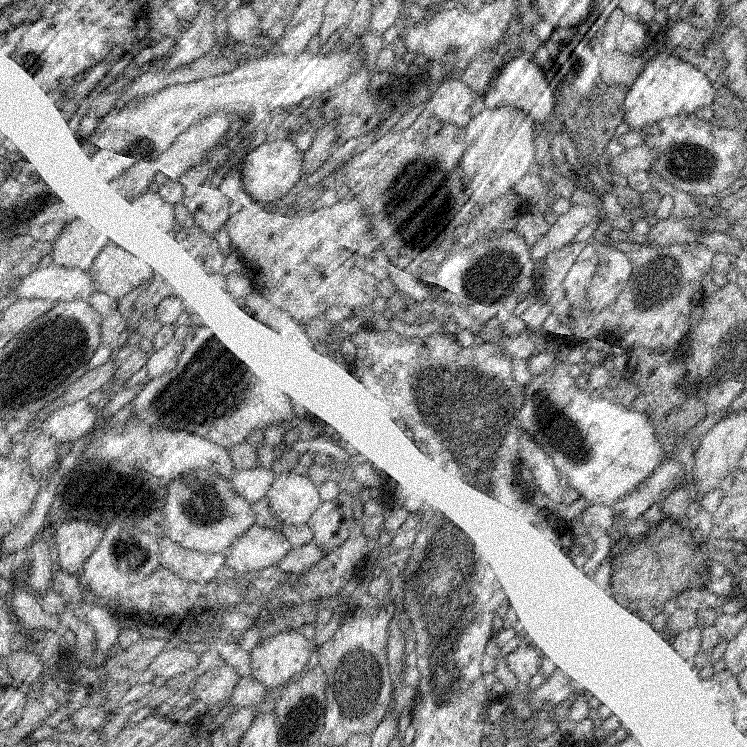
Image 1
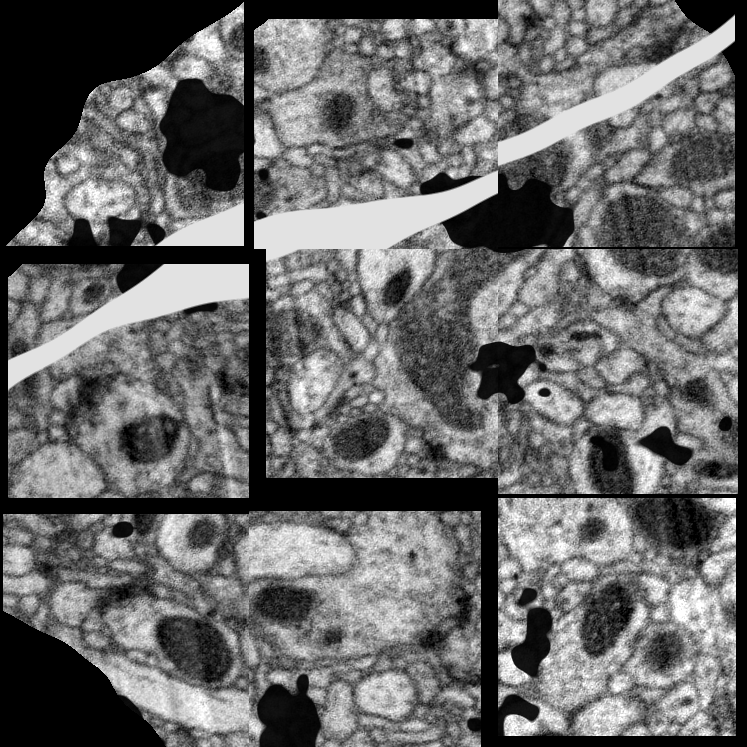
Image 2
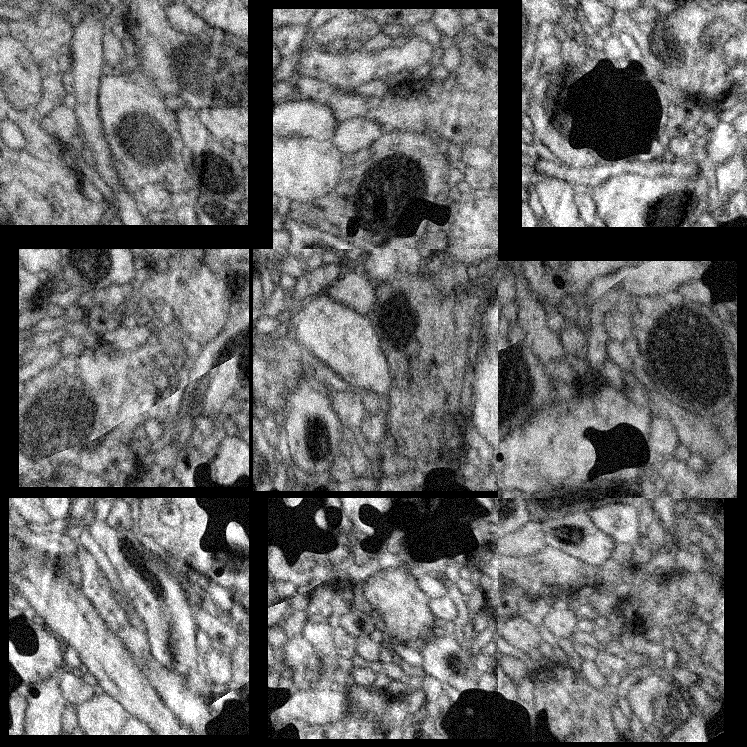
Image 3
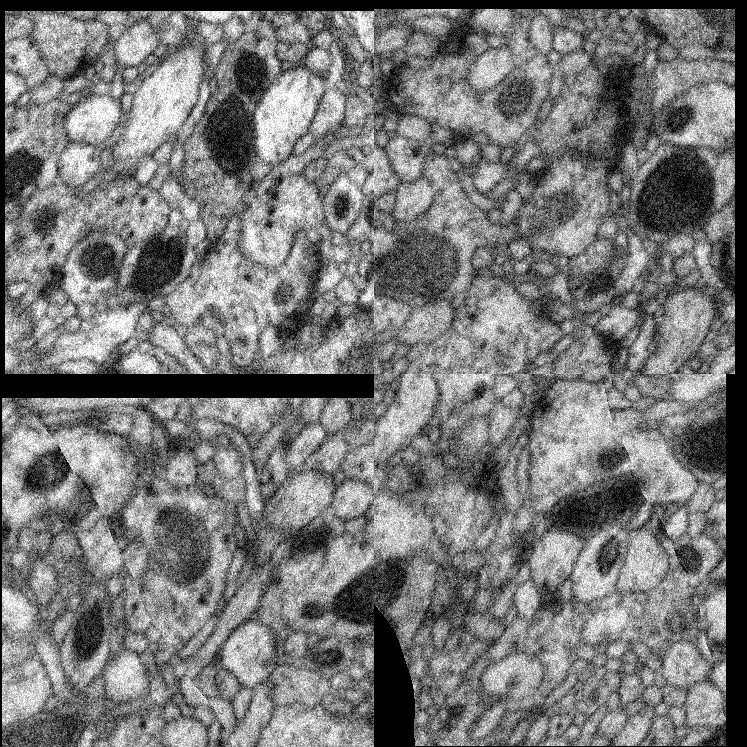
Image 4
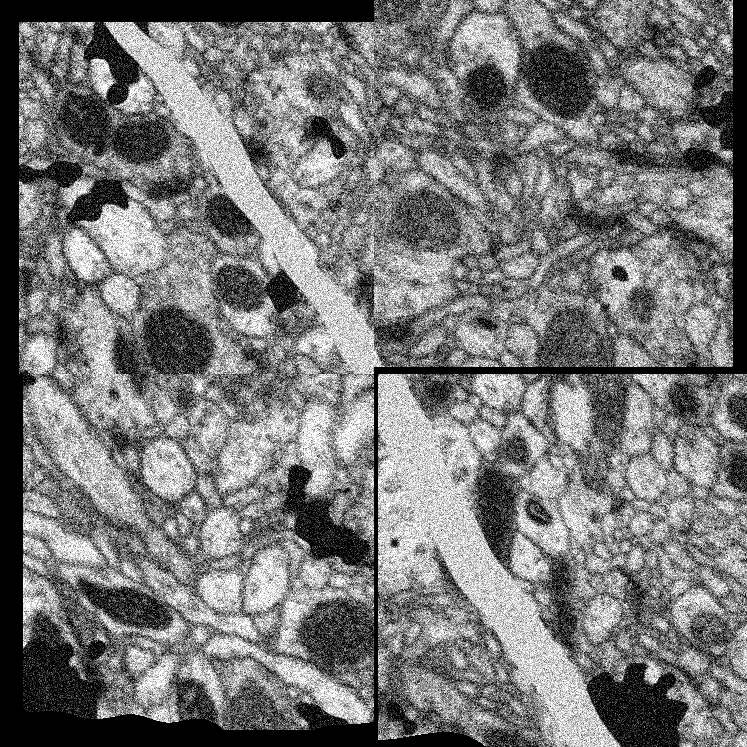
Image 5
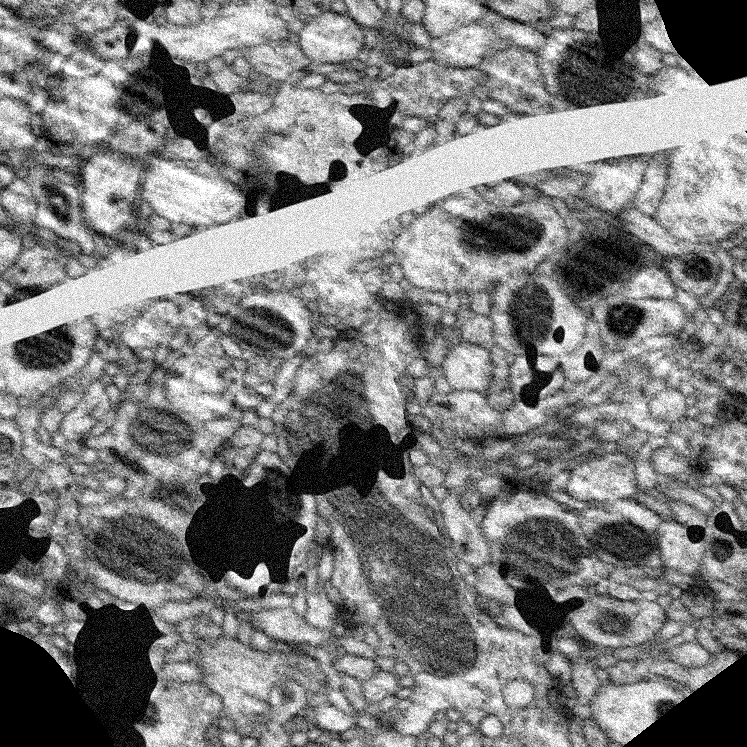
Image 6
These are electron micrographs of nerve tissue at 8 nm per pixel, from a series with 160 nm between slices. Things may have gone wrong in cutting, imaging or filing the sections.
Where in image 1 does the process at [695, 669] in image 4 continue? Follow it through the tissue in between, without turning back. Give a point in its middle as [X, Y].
[217, 686]

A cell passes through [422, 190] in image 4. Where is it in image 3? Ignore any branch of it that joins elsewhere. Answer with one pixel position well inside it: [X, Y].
[179, 17]

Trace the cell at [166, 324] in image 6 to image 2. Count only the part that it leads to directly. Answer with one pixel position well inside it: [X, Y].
[220, 453]

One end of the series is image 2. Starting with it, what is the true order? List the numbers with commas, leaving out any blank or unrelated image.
2, 6, 1, 3, 5, 4

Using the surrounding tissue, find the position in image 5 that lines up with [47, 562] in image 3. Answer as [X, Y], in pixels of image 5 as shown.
[71, 468]

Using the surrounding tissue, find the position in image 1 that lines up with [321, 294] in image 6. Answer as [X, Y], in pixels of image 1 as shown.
[370, 275]

